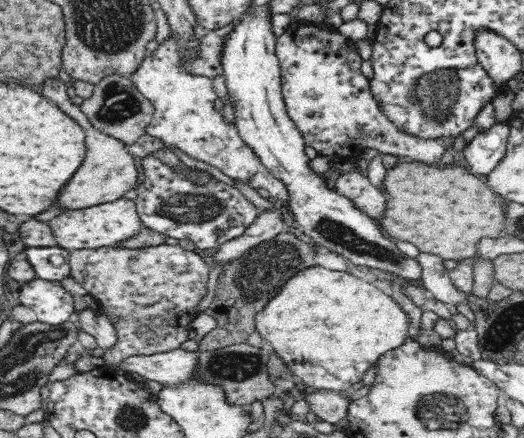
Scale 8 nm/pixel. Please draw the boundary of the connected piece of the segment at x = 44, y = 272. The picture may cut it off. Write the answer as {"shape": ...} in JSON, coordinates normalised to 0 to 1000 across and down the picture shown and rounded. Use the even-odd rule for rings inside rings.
{"shape":[[[46,559],[40,580],[61,607],[69,630],[76,637],[115,644],[135,628],[130,603],[132,573],[122,566],[71,566]]]}

